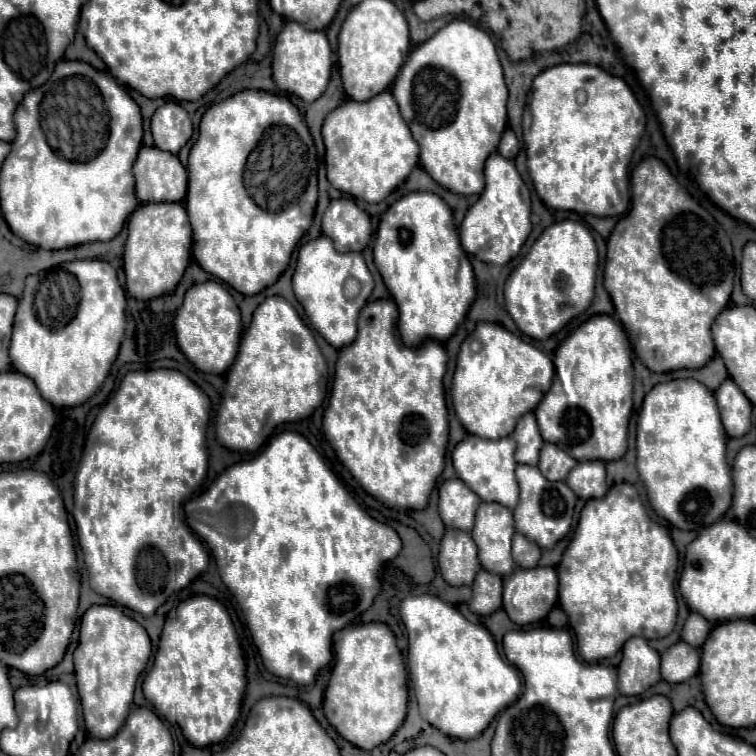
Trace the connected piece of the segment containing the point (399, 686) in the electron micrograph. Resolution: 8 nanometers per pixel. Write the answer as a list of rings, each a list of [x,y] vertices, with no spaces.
[[[363,623],[363,625],[349,625],[333,635],[333,649],[335,649],[335,667],[331,671],[329,685],[325,689],[323,711],[327,721],[337,729],[341,737],[353,743],[359,749],[373,749],[393,737],[399,725],[405,719],[407,711],[407,671],[401,657],[401,651],[395,645],[395,635],[385,623]]]

